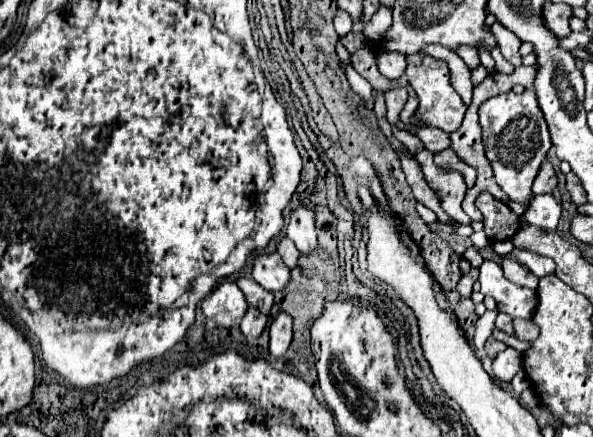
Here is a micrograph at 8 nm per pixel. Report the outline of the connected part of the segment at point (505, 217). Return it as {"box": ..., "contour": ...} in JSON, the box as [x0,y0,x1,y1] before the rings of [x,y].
{"box":[476,192,520,240],"contour":[[[482,192],[476,198],[476,208],[484,216],[484,232],[490,240],[508,240],[520,228],[518,214],[488,192]]]}

